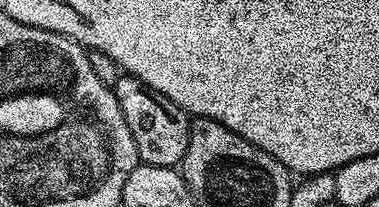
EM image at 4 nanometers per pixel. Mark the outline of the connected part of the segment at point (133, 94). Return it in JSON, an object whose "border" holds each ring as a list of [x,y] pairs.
{"border":[[[120,74],[114,91],[118,98],[118,106],[122,106],[122,118],[126,118],[130,134],[134,134],[134,146],[139,163],[176,168],[183,160],[188,145],[188,113],[174,102],[170,102],[166,94],[158,94],[158,90],[146,86],[146,82],[142,82],[137,76]]]}

